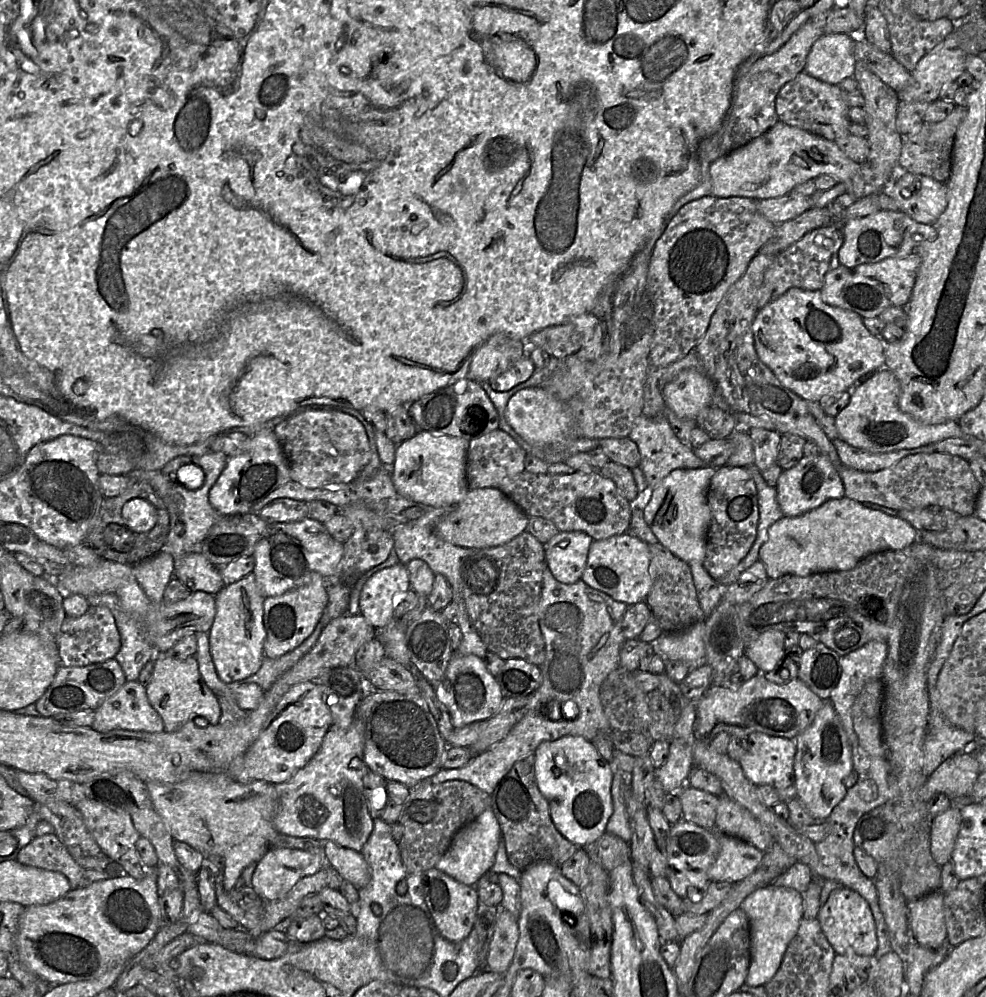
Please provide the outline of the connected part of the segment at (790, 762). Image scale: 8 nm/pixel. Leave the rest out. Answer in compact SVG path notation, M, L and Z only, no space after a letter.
M753 732L745 739L746 750L739 764L746 779L754 786L769 785L773 787L779 794L781 802L788 803L797 799L794 778L795 740L770 736L761 732Z

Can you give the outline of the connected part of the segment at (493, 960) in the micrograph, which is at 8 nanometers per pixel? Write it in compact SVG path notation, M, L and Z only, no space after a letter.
M498 907L493 937L489 946L486 969L505 974L509 969L519 938L518 917Z

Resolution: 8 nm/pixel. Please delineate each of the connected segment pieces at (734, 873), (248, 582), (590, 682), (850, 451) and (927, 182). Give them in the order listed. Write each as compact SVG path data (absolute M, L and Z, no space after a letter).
M715 829L719 853L709 870L711 882L726 881L735 884L751 875L760 865L764 853L753 845Z
M254 573L226 585L216 594L216 615L208 635L216 672L226 684L241 683L261 667L266 639L263 622L264 600L265 597L257 589Z
M545 569L539 625L546 657L539 666L542 683L529 695L526 714L500 742L473 756L467 765L441 769L426 780L432 783L462 780L491 795L512 766L533 755L542 742L554 741L566 735L582 736L592 741L602 733L610 733L611 728L600 700L600 687L606 677L619 667L620 649L626 641L622 621L627 607L582 580L563 584L554 578L549 569Z
M835 439L831 442L844 465L863 472L881 471L894 466L906 456L917 453L932 453L935 451L934 444L928 444L913 449L872 454L854 448L841 439Z
M900 172L884 188L887 195L896 202L898 210L922 224L933 225L948 205L946 183L938 182L928 176Z

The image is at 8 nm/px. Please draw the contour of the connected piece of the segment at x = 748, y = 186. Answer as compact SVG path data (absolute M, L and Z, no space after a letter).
M779 121L762 135L710 165L711 194L718 198L744 197L755 200L777 198L789 194L801 183L814 180L821 175L831 175L842 183L846 193L854 199L859 199L869 195L869 186L863 179L861 166L862 164L848 158L836 142Z

